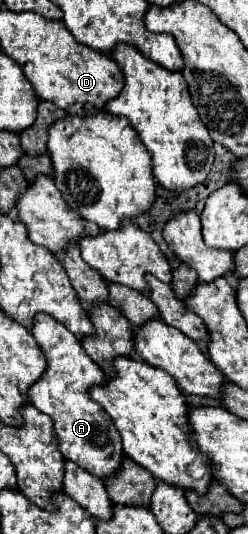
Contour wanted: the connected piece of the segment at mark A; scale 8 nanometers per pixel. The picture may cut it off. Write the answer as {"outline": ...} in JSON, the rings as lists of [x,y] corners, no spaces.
{"outline":[[[40,313],[34,319],[30,333],[38,341],[46,357],[46,371],[28,389],[28,403],[54,421],[54,437],[64,459],[74,461],[94,477],[110,477],[118,469],[124,455],[120,433],[116,431],[108,413],[88,397],[88,389],[104,381],[102,369],[94,361],[90,361],[80,345],[80,339],[74,337],[74,333],[70,333],[64,325],[58,325],[58,321],[54,321],[50,315]]]}

